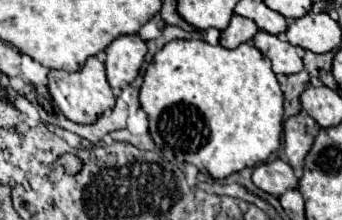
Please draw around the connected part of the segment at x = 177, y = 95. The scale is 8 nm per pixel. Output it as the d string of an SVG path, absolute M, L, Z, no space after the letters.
M186 39L166 43L152 59L140 87L140 107L148 115L150 135L158 149L168 145L178 161L192 163L200 173L212 179L226 179L244 167L264 163L278 147L282 133L284 95L270 69L268 59L252 45L242 43L236 49L208 45L206 41Z

